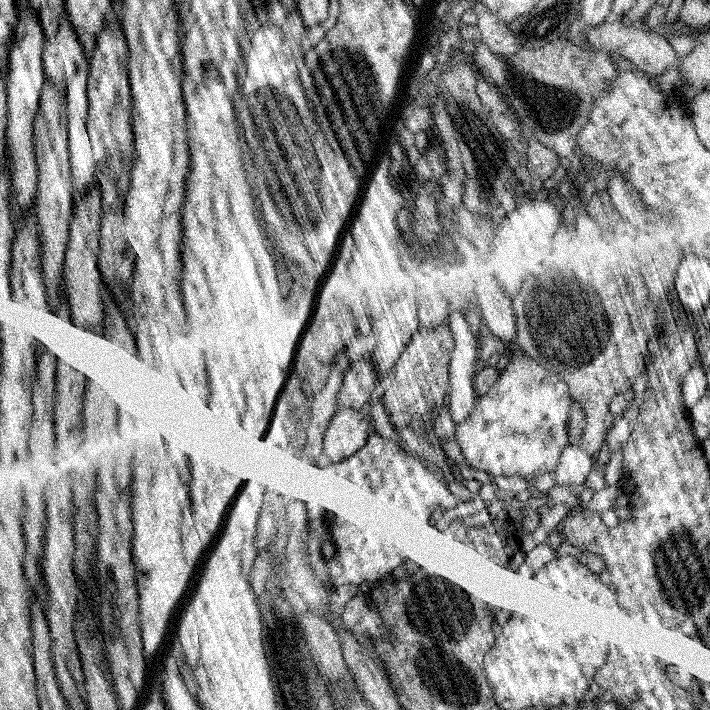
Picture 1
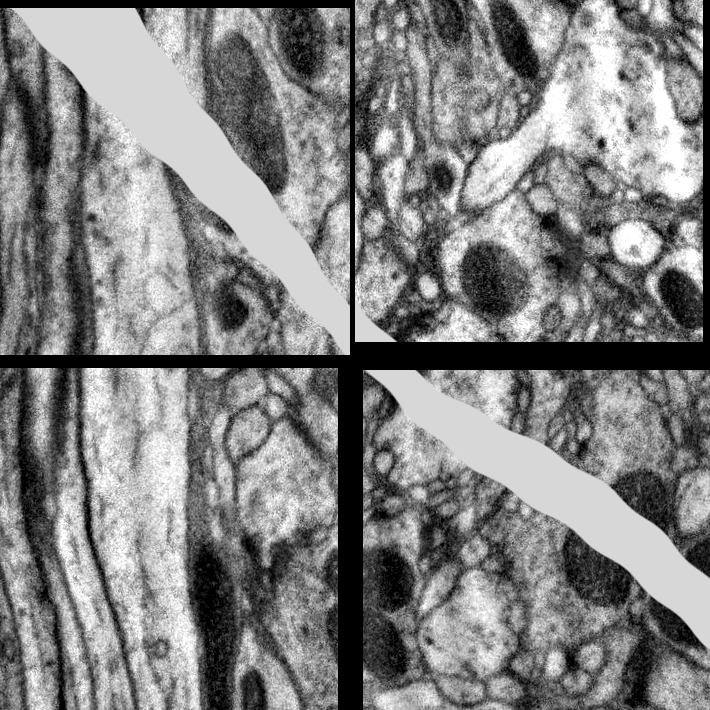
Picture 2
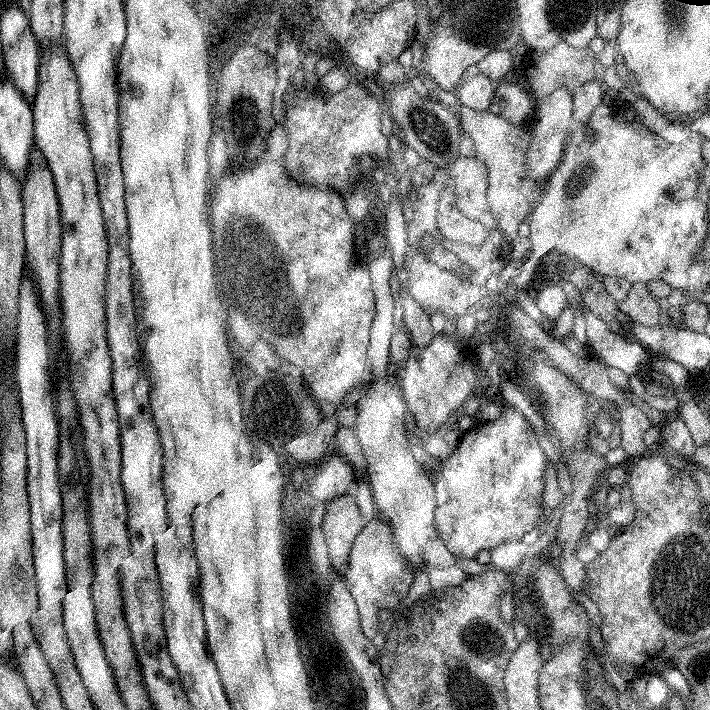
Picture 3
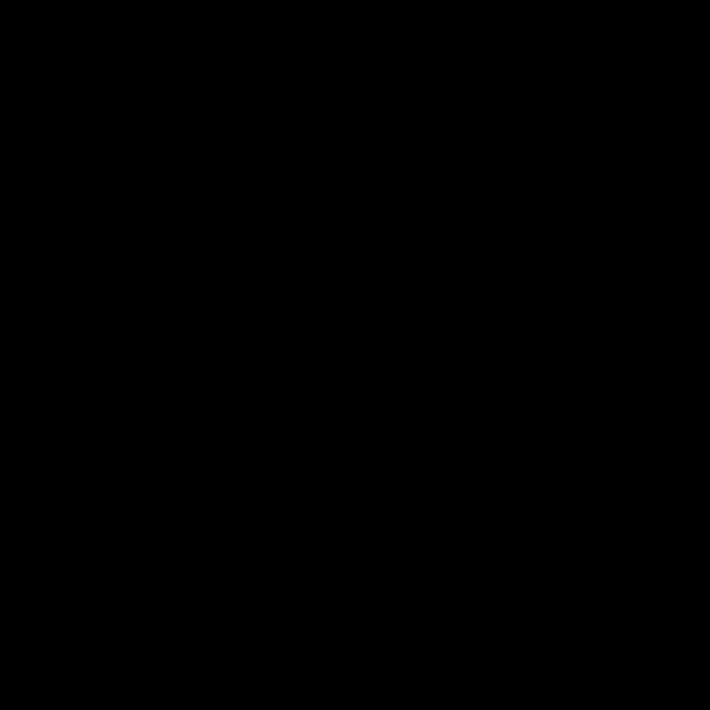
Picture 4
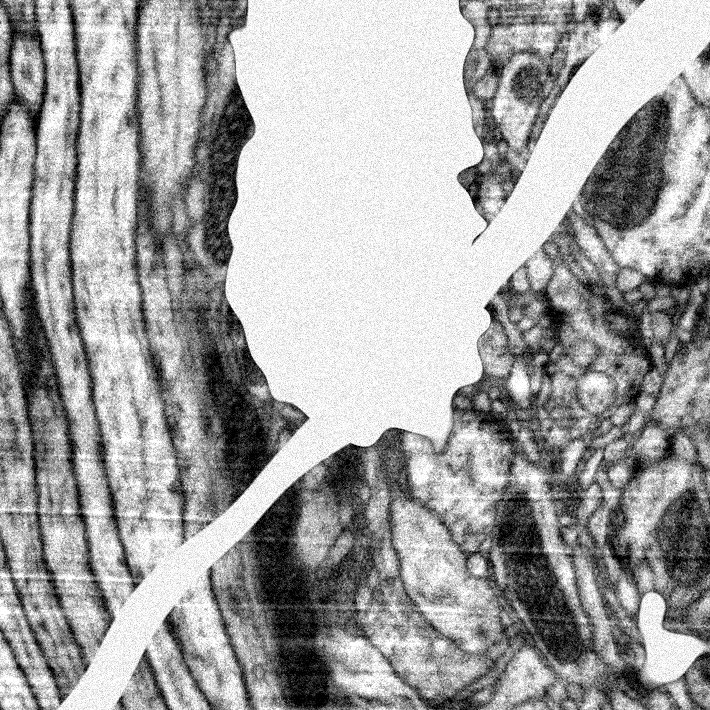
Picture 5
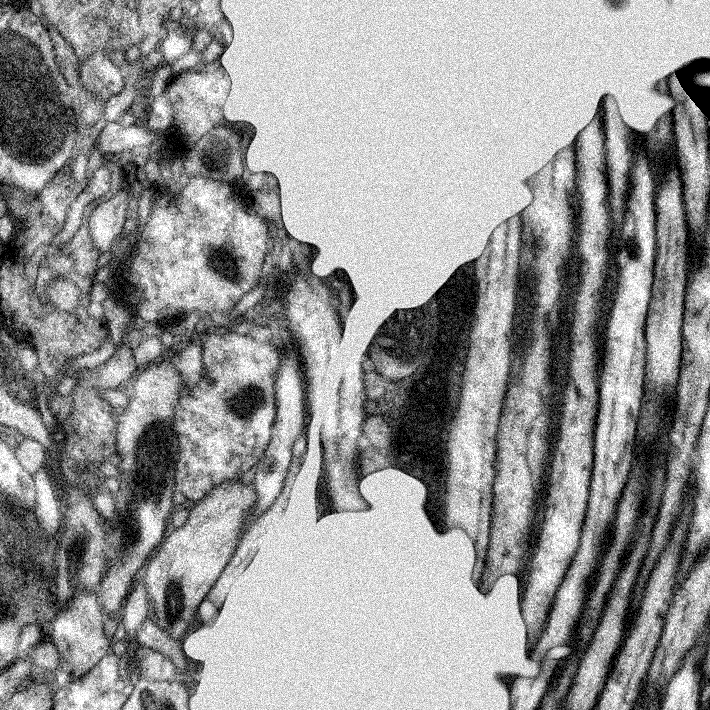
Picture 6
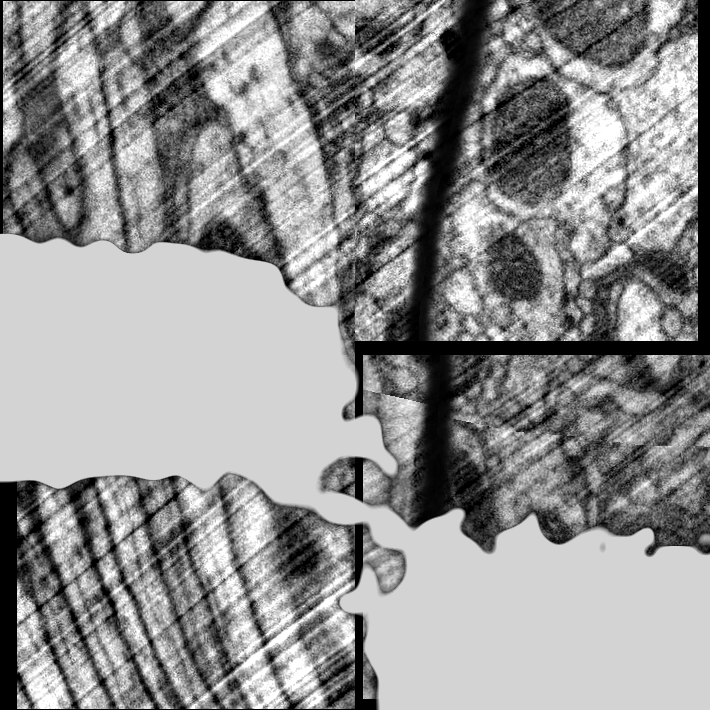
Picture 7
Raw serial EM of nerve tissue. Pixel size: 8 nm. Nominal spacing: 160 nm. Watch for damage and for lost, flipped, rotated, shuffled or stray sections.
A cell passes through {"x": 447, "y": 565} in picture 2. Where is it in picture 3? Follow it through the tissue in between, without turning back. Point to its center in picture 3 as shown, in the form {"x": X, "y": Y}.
{"x": 521, "y": 678}

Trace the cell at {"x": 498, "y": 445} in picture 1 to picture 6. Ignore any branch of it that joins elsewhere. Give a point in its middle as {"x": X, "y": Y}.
{"x": 225, "y": 424}

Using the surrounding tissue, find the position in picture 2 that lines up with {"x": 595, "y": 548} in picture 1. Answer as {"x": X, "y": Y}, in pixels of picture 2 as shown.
{"x": 518, "y": 550}

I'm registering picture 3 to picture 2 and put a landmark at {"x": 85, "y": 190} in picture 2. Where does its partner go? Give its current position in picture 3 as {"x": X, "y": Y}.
{"x": 138, "y": 297}

